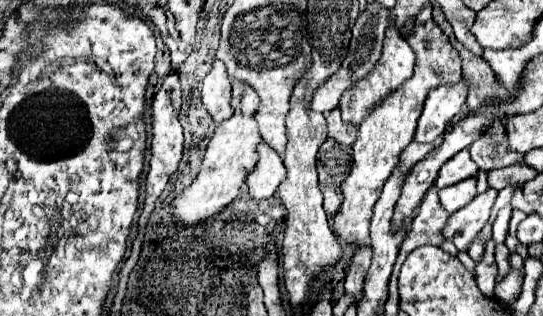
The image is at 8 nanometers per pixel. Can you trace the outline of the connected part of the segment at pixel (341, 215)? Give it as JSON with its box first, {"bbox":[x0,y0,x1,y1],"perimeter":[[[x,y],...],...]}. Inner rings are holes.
{"bbox":[331,22,461,248],"perimeter":[[[427,22],[425,26],[415,26],[415,30],[407,36],[417,60],[411,80],[407,80],[399,90],[389,94],[375,112],[371,112],[359,126],[357,142],[353,144],[353,166],[345,182],[341,184],[343,204],[337,214],[331,216],[331,230],[347,244],[365,248],[369,246],[369,220],[373,216],[373,204],[377,196],[381,196],[381,188],[385,180],[391,176],[393,168],[399,162],[399,154],[405,146],[409,146],[415,138],[417,118],[421,116],[423,102],[427,94],[439,86],[461,80],[461,58],[459,52],[451,46],[449,36],[435,22]]]}

